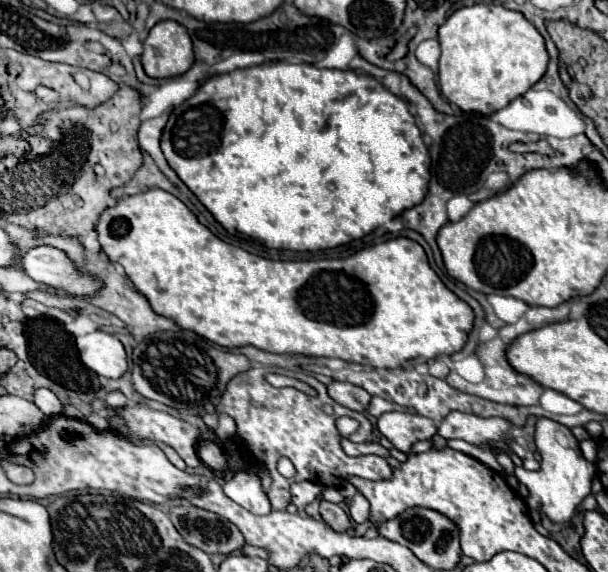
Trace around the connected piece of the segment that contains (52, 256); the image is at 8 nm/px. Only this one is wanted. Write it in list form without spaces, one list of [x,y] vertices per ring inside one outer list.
[[[50,246],[30,248],[24,254],[22,262],[26,274],[30,274],[36,282],[54,286],[68,294],[94,294],[100,288],[100,284],[92,276],[84,276],[66,258],[66,254],[56,248]]]

